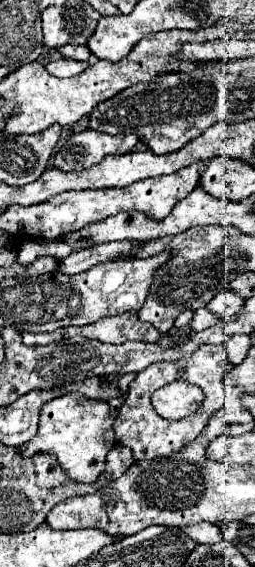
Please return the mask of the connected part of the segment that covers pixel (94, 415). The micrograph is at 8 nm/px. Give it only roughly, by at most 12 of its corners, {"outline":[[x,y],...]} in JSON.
{"outline":[[68,393],[40,411],[20,455],[94,483],[114,447],[110,405]]}

